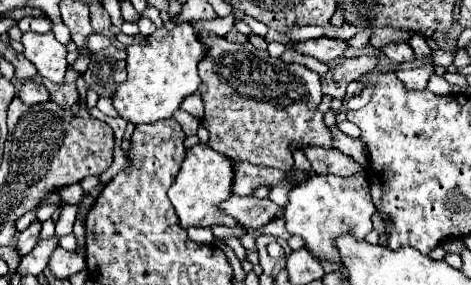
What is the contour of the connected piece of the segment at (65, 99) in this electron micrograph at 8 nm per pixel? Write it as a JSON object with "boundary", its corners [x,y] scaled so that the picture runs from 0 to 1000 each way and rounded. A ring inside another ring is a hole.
{"boundary":[[[144,246],[140,253],[140,274],[136,274],[136,295],[110,295],[106,281],[93,281],[93,302],[102,309],[106,323],[106,344],[110,358],[119,358],[123,372],[132,379],[153,379],[161,358],[166,358],[166,316],[161,316],[161,281],[170,274],[174,260],[161,253],[161,246]]]}

